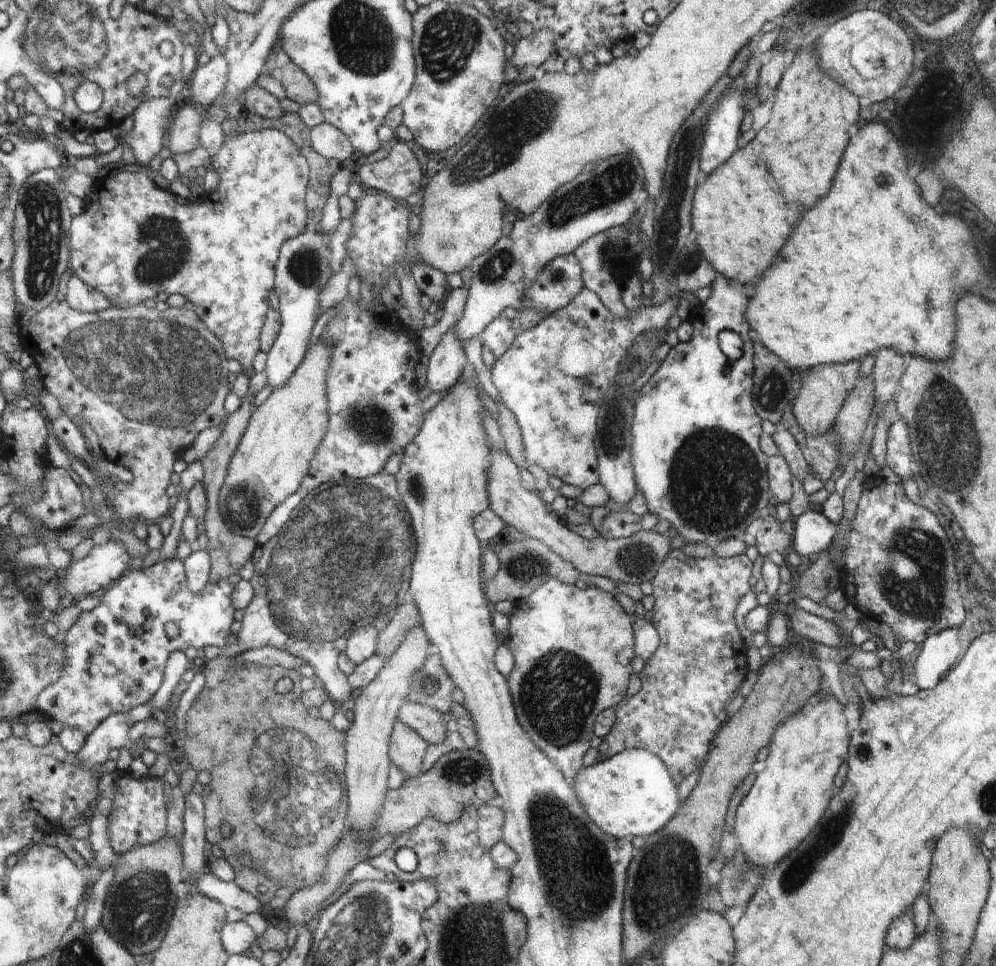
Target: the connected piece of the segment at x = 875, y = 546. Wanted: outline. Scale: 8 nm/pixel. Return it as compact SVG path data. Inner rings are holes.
M883 480L876 487L864 481L857 511L844 539L839 560L841 562L837 567L843 566L855 578L856 592L852 603L862 613L867 612L869 616L886 622L901 643L912 640L921 645L931 634L959 627L965 621L950 540L940 528L936 516L908 498L901 482L887 483Z

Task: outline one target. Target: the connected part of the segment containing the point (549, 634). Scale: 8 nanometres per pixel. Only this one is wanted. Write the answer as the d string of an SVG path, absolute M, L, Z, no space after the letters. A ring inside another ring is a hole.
M552 578L540 584L527 600L514 604L509 615L509 640L506 644L514 654L515 662L507 680L519 724L571 783L583 766L585 753L591 748L595 721L604 711L616 710L616 706L627 699L635 632L632 632L630 616L620 608L614 595L604 594L594 586L580 590L575 585Z

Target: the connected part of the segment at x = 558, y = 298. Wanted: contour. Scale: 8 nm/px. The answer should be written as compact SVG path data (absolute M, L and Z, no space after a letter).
M572 255L556 256L539 272L539 277L528 288L526 309L538 310L551 315L571 304L582 291L580 264Z

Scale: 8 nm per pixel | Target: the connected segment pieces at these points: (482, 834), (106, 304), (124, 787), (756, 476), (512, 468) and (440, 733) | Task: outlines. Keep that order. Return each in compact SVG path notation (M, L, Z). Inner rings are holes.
M496 803L490 806L478 808L479 816L479 841L482 846L491 850L503 839L503 826L506 820L506 813Z
M73 275L69 283L69 304L75 310L84 313L108 311L114 304L100 290L96 290Z
M123 771L110 818L112 819L113 843L118 854L124 855L141 845L159 843L166 834L164 786L160 782L160 777L149 776L140 780L127 771Z
M718 278L711 289L710 298L701 303L702 314L698 314L702 324L694 324L694 328L700 330L693 330L694 336L689 342L670 348L658 370L640 390L630 424L630 462L636 488L644 496L648 512L670 522L686 544L704 543L715 547L734 534L742 534L750 522L758 522L758 518L762 518L770 500L770 490L766 456L758 446L758 438L762 434L760 418L754 410L751 396L754 364L753 343L748 336L751 326L746 320L748 298L744 290L732 288L726 278ZM724 330L738 334L744 344L742 356L734 362L727 359L719 346L718 334Z
M491 447L490 482L487 484L490 508L496 516L509 525L509 534L527 536L548 544L557 556L575 566L582 575L590 574L597 577L607 577L614 583L624 582L642 584L651 582L660 569L664 558L670 552L670 536L667 533L658 534L650 530L635 532L629 538L606 540L599 535L594 540L581 539L578 534L564 528L556 520L552 512L546 510L546 503L540 500L536 490L530 492L520 488L520 470L514 464L515 460L508 452L500 452L498 448Z
M411 701L400 708L398 721L410 725L430 745L443 743L447 730L452 727L438 710Z

